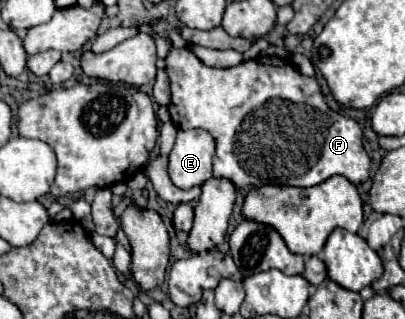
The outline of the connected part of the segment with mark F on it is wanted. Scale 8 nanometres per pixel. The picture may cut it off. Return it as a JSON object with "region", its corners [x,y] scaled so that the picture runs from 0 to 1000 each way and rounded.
{"region":[[[427,150],[407,194],[422,251],[417,357],[427,382],[452,408],[506,401],[536,445],[526,552],[565,558],[585,589],[649,577],[783,583],[827,545],[852,552],[867,577],[891,577],[911,558],[916,502],[891,451],[891,395],[872,370],[822,351],[783,251],[748,238],[699,182],[640,176],[635,188],[610,188],[575,213],[516,213],[467,150]]]}

